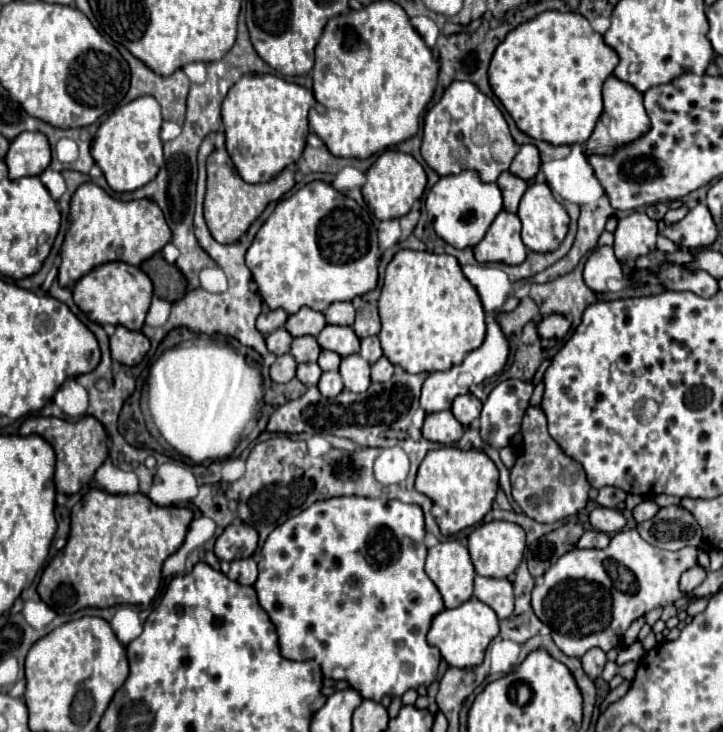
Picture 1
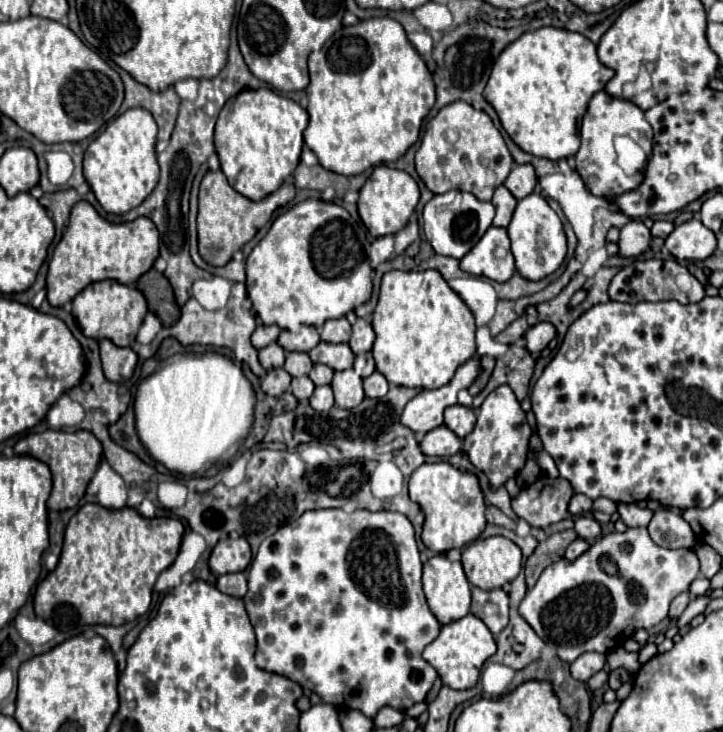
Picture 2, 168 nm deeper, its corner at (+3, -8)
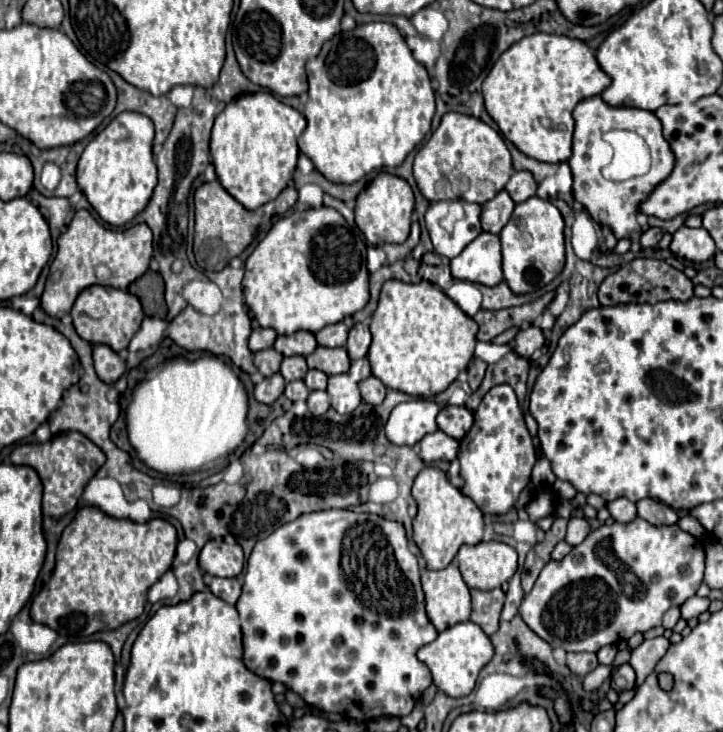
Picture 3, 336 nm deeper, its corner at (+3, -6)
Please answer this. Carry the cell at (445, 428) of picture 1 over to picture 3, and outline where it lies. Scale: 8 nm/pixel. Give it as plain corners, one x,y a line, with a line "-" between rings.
442,431
428,433
428,435
420,441
420,457
422,457
426,463
440,461
440,459
454,461
456,455
458,455
458,441
452,439
452,437
448,437
448,435
442,433

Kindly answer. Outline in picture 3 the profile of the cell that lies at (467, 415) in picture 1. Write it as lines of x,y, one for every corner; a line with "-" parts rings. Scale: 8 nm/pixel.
446,405
438,413
438,429
458,441
470,431
472,423
474,423
474,413
468,411
466,407

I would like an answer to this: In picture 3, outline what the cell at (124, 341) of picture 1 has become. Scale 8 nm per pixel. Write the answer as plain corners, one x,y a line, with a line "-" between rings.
94,345
94,367
104,383
114,383
124,375
126,361
122,361
108,345

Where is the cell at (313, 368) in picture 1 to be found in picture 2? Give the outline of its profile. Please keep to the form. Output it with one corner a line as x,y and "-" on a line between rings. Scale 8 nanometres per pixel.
296,377
292,379
292,385
290,385
290,391
296,399
310,399
312,391
314,391
314,383
308,379
308,377

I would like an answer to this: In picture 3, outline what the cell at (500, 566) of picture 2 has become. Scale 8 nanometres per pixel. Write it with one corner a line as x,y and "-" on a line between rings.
500,541
462,545
456,555
460,573
468,587
488,591
506,583
518,569
518,553

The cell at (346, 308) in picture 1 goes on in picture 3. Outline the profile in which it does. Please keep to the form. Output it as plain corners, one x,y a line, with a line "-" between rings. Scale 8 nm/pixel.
342,321
326,325
316,333
318,345
324,345
324,347
344,347
346,339
348,339
348,327

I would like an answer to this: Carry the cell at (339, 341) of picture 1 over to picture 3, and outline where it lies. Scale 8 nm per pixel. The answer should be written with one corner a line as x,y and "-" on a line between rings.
316,347
312,355
306,357
310,369
320,369
326,375
336,375
336,373
346,373
350,369
350,357
344,347

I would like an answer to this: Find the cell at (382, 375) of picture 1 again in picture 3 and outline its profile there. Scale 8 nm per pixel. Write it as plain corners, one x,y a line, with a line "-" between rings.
374,375
364,379
364,383
360,383
360,391
362,391
362,399
370,405
380,405
386,395
384,383
380,379
376,379

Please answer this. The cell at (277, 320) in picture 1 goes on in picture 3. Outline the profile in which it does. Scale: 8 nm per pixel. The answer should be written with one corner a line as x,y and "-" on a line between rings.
256,327
250,335
250,349
252,351
262,351
262,349
268,349
274,345
276,341
276,331
272,329
264,329
264,327

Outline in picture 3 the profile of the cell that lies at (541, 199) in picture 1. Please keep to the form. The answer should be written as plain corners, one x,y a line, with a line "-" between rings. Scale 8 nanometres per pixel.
532,197
518,203
512,219
500,231
502,271
514,293
532,293
548,285
564,267
564,219
560,211
546,199

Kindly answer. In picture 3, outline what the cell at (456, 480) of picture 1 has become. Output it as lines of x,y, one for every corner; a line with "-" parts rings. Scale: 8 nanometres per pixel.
424,467
414,481
412,497
418,503
418,515
414,521
414,541
420,547
428,569
444,569
456,557
462,545
476,545
484,535
482,511
462,495
458,487
454,487
448,475
438,467

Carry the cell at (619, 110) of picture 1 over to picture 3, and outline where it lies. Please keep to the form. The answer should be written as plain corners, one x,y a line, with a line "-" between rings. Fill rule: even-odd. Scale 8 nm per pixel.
596,95
596,97
582,99
576,105
574,121
576,121
574,145
572,145
572,157
568,159
568,165
574,175
572,189
574,189
576,201
580,201
588,209
588,213
592,215
594,221
598,221
600,225
612,227
616,239
638,241
642,235
642,229
636,221
638,205
650,195
650,191
660,181
664,181
670,175
670,171
674,167
674,155
672,155
668,141
662,137
662,125
658,121
658,117
652,111
644,111
644,109
636,109
636,107
612,107
600,95
-
610,129
636,131
648,143
648,147
652,151
652,169
646,175
630,179
630,181
622,181
622,183
604,179
602,167
608,165
610,153
608,153
608,143
602,139
602,133
606,133

